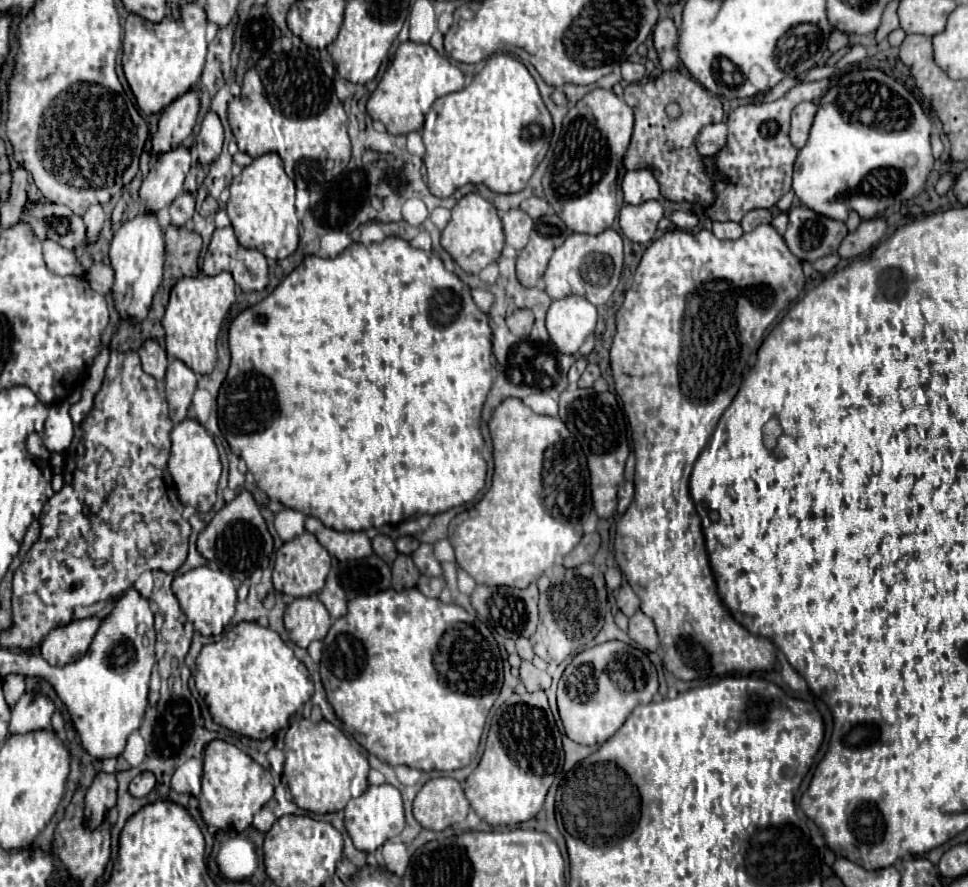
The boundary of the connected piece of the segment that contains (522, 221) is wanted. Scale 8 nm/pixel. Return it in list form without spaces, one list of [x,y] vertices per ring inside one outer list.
[[[509,209],[507,213],[503,213],[501,223],[503,223],[503,233],[505,233],[505,243],[521,251],[527,245],[529,233],[533,229],[531,217],[523,213],[521,209]]]

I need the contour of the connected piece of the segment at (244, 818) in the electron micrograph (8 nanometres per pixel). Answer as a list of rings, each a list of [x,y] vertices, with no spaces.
[[[211,741],[205,749],[203,765],[203,789],[199,795],[199,811],[207,825],[217,829],[235,829],[237,833],[245,831],[253,815],[273,797],[273,777],[249,755],[239,751],[235,745],[225,741]]]

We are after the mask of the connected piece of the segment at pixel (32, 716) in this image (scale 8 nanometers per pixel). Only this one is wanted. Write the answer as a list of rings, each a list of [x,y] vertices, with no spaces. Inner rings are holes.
[[[25,693],[11,713],[11,733],[29,733],[51,727],[53,701],[43,693]]]

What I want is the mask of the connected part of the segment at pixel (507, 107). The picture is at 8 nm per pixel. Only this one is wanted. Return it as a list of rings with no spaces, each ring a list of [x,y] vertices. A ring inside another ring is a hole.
[[[493,55],[485,67],[473,77],[471,85],[449,93],[445,97],[439,97],[431,111],[425,117],[423,127],[423,143],[425,143],[425,155],[423,163],[427,167],[427,183],[429,191],[435,197],[449,197],[455,189],[473,183],[473,185],[485,185],[493,193],[519,193],[527,187],[533,171],[543,161],[551,135],[553,135],[553,121],[551,115],[539,95],[537,83],[527,71],[527,67],[517,61],[511,55]]]

